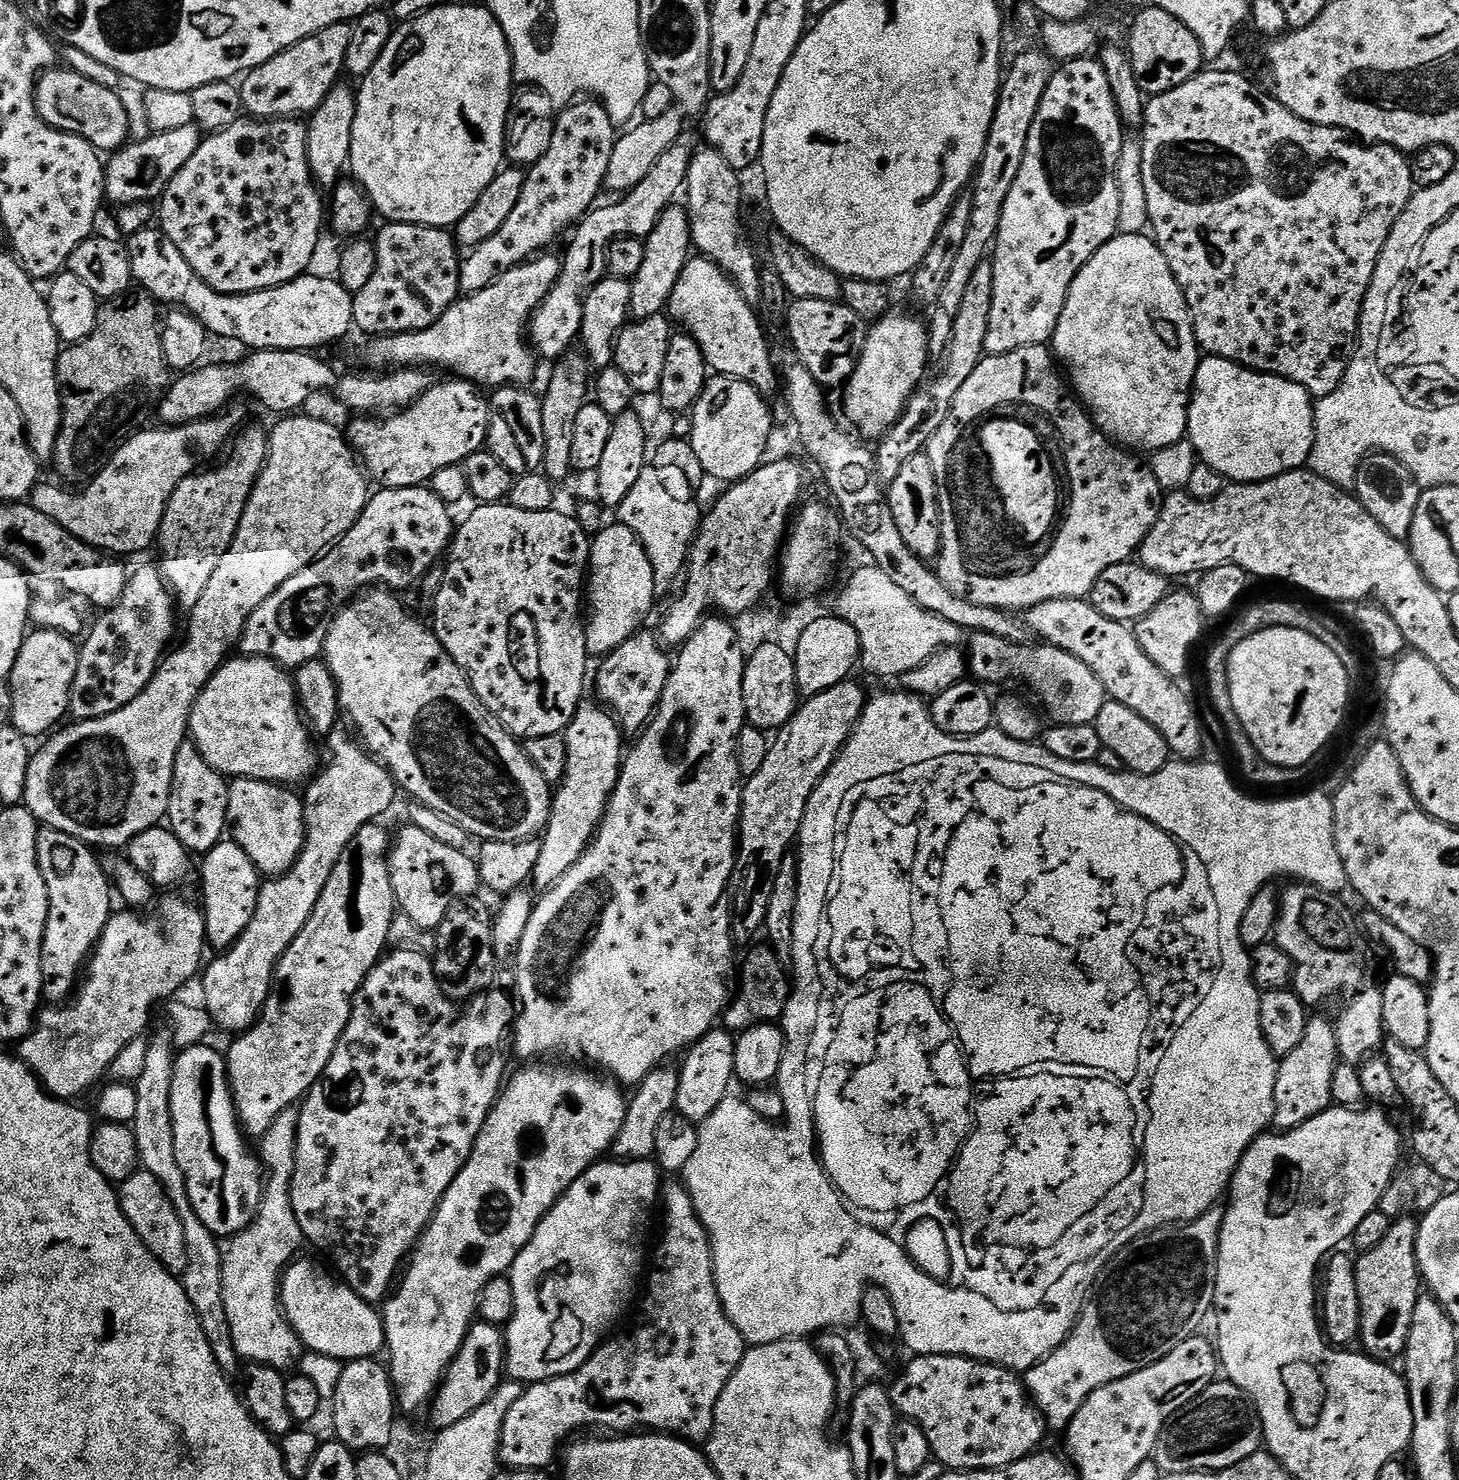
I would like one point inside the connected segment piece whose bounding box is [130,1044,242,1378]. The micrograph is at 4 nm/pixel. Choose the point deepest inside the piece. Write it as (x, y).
(204, 1284)

